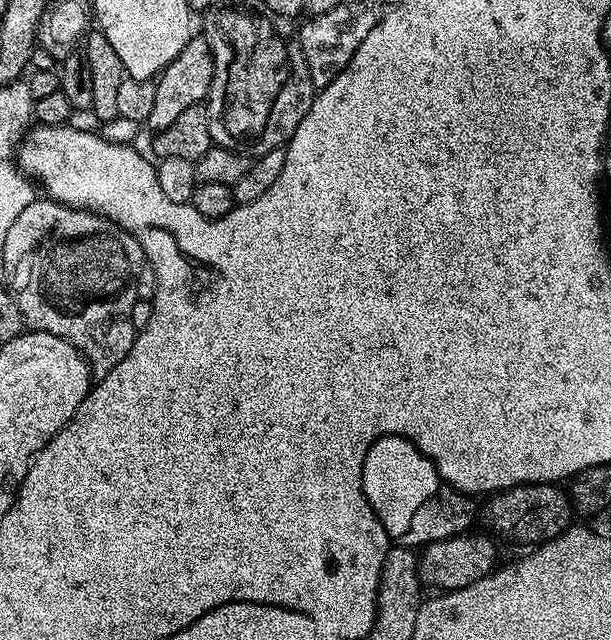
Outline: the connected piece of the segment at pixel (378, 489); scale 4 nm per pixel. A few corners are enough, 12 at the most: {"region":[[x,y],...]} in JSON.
{"region":[[380,437],[361,490],[400,540],[441,483],[402,437]]}

